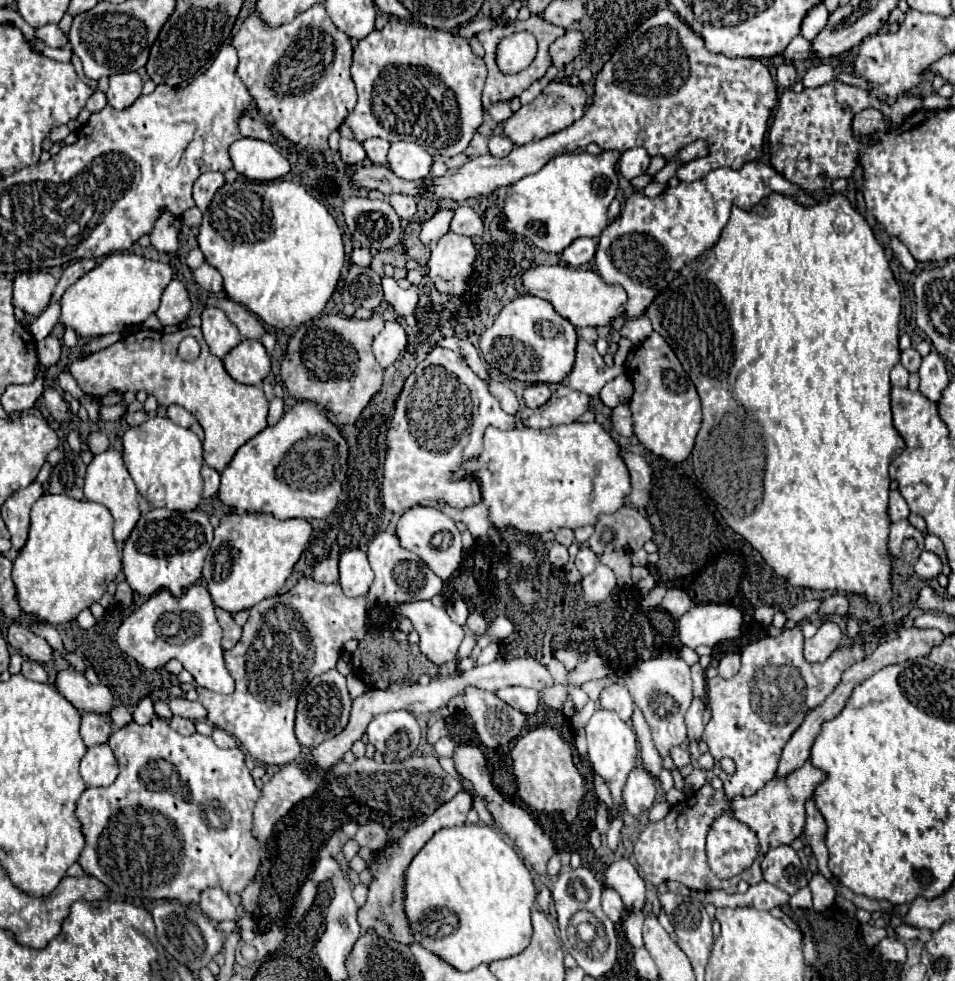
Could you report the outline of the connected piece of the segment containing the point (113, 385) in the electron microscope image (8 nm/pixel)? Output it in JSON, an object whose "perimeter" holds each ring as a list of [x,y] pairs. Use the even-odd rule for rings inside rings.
{"perimeter":[[[183,328],[177,330],[175,334],[165,334],[165,332],[155,332],[155,330],[139,330],[135,334],[129,334],[125,338],[121,338],[117,344],[103,348],[99,352],[93,352],[77,362],[73,362],[69,366],[69,372],[73,374],[73,378],[77,380],[79,388],[93,398],[99,398],[103,394],[107,394],[109,390],[115,392],[139,392],[145,390],[147,394],[155,394],[157,402],[161,406],[171,406],[171,404],[179,404],[185,410],[189,410],[197,422],[201,424],[203,432],[205,432],[205,440],[203,440],[203,460],[205,464],[209,464],[211,468],[215,468],[217,472],[223,472],[223,468],[227,468],[227,464],[233,460],[235,452],[253,436],[257,436],[263,428],[267,428],[267,410],[269,410],[269,402],[263,394],[263,390],[259,386],[245,386],[235,382],[223,368],[223,362],[213,356],[203,340],[201,328]],[[185,336],[195,336],[197,342],[201,344],[201,354],[195,362],[183,362],[177,356],[177,346]]]}

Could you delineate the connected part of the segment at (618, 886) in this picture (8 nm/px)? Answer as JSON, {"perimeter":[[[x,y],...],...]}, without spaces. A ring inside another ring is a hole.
{"perimeter":[[[617,860],[605,870],[605,886],[621,894],[627,910],[641,910],[645,906],[645,880],[629,860]]]}

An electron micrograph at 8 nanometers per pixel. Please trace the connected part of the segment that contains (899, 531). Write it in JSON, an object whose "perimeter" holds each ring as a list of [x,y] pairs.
{"perimeter":[[[899,520],[891,524],[889,552],[893,558],[903,562],[915,562],[923,550],[923,534],[909,520]]]}

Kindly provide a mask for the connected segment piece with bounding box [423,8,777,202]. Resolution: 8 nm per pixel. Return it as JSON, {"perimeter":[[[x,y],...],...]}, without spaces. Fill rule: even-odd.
{"perimeter":[[[661,10],[649,20],[645,20],[611,56],[611,60],[603,66],[603,70],[597,74],[595,80],[595,100],[587,108],[585,116],[579,118],[575,124],[569,128],[555,132],[543,140],[529,142],[525,146],[513,148],[511,154],[503,158],[495,158],[491,154],[479,156],[465,166],[461,166],[455,174],[445,174],[443,178],[433,178],[431,176],[423,180],[423,186],[427,190],[427,196],[431,198],[453,198],[457,202],[489,194],[499,186],[511,186],[519,178],[527,174],[535,174],[537,170],[547,164],[549,158],[563,154],[563,152],[573,152],[577,148],[585,148],[587,144],[595,142],[601,150],[631,150],[635,146],[641,146],[647,150],[649,156],[665,156],[671,160],[683,146],[695,142],[695,140],[705,140],[709,142],[709,154],[705,158],[697,158],[677,170],[677,178],[683,182],[693,182],[701,180],[707,176],[707,172],[715,168],[741,168],[749,160],[757,160],[763,154],[763,140],[767,132],[767,122],[771,116],[771,110],[777,104],[777,87],[767,66],[761,64],[761,60],[753,58],[727,58],[723,54],[709,52],[703,44],[703,38],[689,26],[685,24],[673,10]]]}

